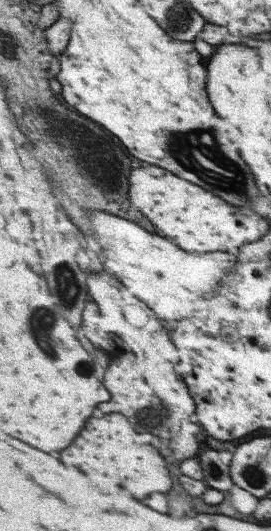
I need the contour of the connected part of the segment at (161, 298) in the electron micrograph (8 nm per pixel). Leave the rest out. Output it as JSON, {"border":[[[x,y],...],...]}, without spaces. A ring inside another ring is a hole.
{"border":[[[95,212],[93,226],[99,242],[103,244],[101,260],[109,272],[118,276],[139,298],[142,298],[163,320],[185,320],[200,310],[218,292],[223,278],[237,266],[237,255],[229,252],[191,254],[171,240],[151,234],[141,224],[107,214]]]}

